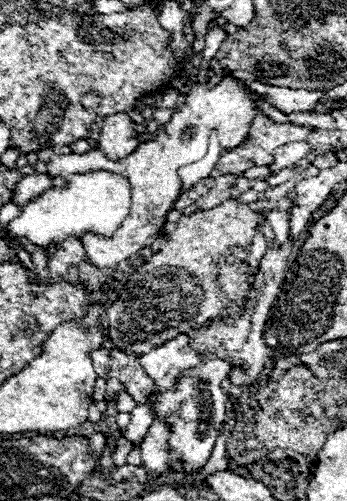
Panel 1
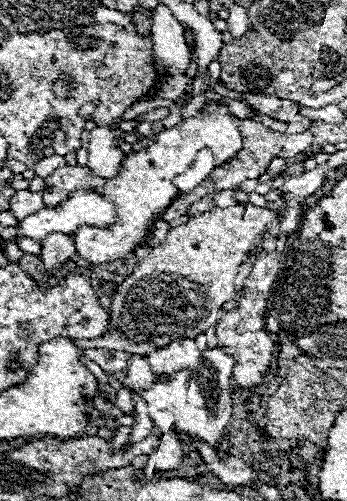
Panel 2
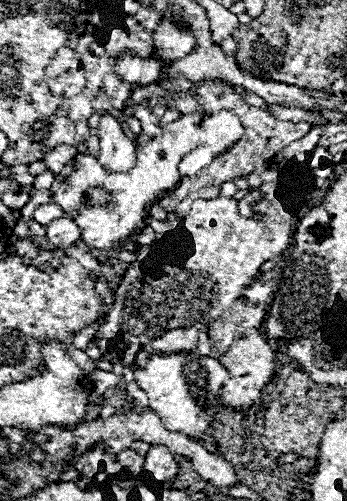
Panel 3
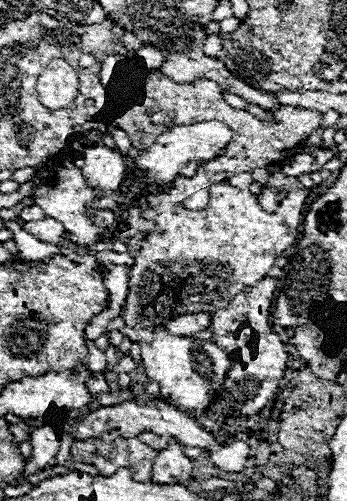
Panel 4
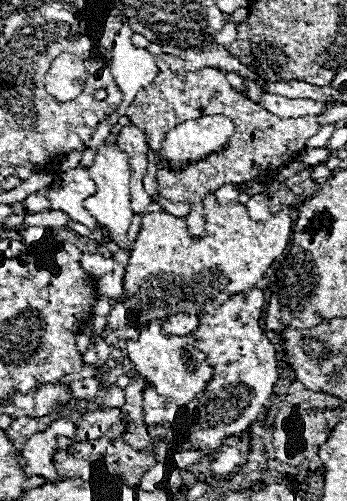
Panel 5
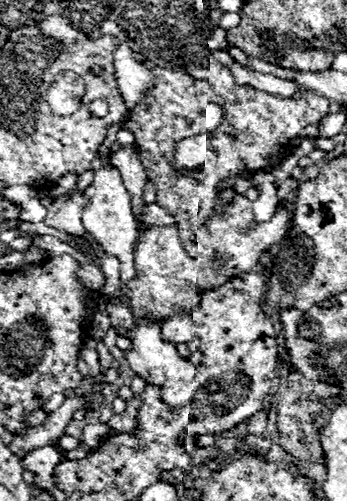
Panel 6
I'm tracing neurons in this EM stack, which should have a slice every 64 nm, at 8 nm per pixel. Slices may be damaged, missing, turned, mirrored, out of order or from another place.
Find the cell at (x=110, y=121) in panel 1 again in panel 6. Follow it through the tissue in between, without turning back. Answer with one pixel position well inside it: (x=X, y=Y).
(x=110, y=218)

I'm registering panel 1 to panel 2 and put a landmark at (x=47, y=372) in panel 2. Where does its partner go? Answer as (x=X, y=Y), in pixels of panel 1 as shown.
(x=49, y=366)

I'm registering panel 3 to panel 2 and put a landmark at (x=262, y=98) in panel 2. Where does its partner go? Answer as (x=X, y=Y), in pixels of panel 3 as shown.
(x=271, y=87)

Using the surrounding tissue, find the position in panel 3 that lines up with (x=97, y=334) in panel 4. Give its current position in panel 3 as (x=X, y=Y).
(x=85, y=343)

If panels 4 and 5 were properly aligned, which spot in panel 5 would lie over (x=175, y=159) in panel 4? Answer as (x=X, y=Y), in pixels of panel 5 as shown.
(x=184, y=151)

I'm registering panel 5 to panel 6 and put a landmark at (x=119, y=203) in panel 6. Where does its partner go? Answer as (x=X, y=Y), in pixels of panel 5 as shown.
(x=119, y=188)

